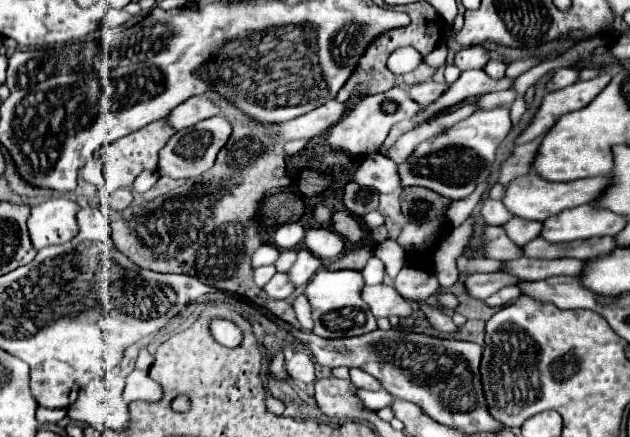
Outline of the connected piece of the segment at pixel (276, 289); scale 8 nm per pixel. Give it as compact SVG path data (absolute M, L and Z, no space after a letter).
M277 273L263 289L267 289L267 295L271 295L275 299L287 299L289 295L293 295L293 291L297 287L289 281L287 273Z

